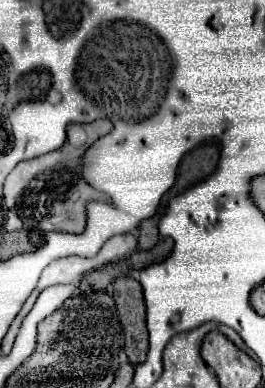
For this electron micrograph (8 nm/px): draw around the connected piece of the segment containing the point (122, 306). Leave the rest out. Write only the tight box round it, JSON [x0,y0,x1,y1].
[113,275,149,363]

